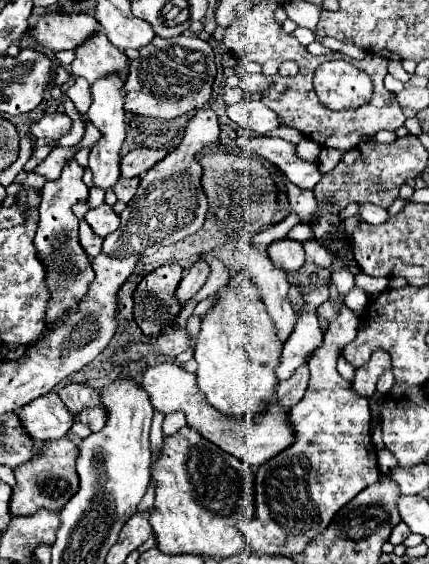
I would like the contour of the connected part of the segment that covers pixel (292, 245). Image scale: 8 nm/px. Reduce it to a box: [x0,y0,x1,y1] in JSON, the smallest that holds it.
[267,240,305,272]

